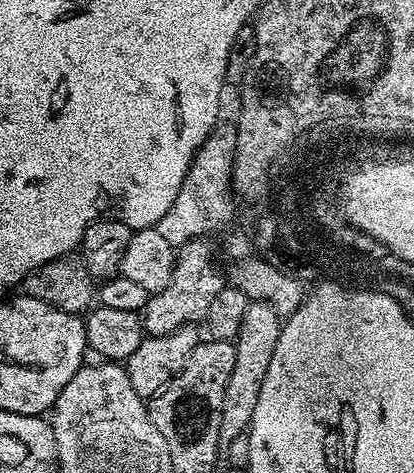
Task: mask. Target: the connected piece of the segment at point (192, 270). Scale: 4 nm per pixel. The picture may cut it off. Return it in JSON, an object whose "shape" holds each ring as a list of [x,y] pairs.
{"shape":[[[205,239],[190,240],[176,250],[173,278],[167,287],[163,287],[163,291],[150,296],[143,310],[143,324],[148,336],[171,335],[171,331],[179,327],[200,322],[207,307],[211,307],[211,299],[219,295],[223,287],[223,273],[217,270],[213,262],[213,249],[207,242]]]}

